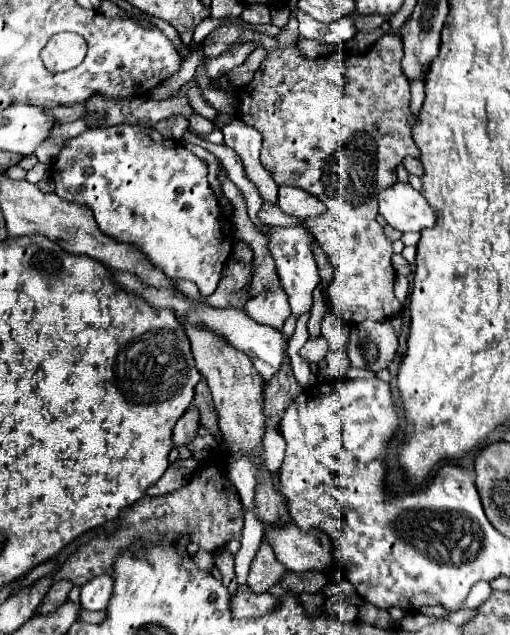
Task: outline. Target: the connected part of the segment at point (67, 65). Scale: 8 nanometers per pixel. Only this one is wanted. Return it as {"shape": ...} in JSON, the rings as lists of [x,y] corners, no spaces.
{"shape":[[[62,32],[48,40],[48,44],[42,48],[42,60],[48,72],[66,72],[76,68],[84,56],[86,56],[86,42],[78,34]]]}

